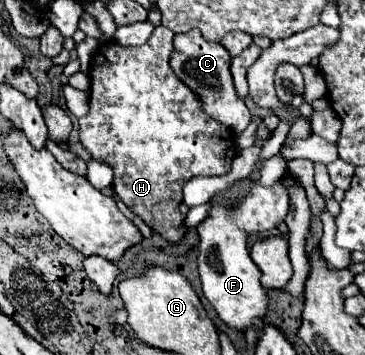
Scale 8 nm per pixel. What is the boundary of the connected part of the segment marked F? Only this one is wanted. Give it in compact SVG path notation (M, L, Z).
M250 179L250 191L238 199L236 207L224 207L212 203L208 217L198 223L198 271L202 291L220 319L234 329L246 331L252 327L256 317L266 313L266 289L260 285L260 271L248 252L248 237L256 231L276 229L284 223L290 209L290 191L284 179L278 179L272 187L264 187L258 179Z

